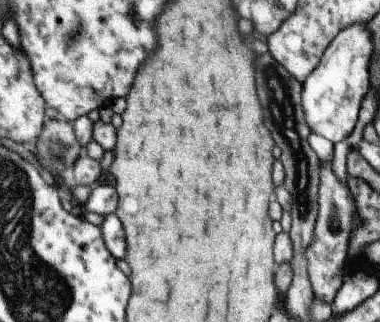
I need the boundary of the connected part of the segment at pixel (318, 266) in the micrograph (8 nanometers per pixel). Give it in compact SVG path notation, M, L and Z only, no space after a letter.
M332 158L318 162L317 210L313 236L304 257L307 263L308 279L312 293L323 302L330 303L342 285L343 270L346 268L346 248L356 204L343 181L336 177Z

